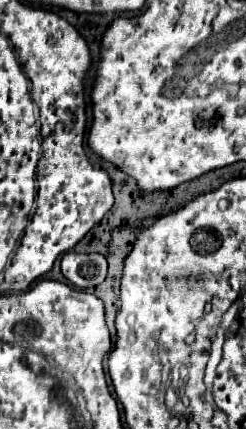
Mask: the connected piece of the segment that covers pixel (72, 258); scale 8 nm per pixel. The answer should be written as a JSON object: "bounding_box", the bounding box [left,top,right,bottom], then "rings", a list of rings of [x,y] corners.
{"bounding_box":[61,252,107,288],"rings":[[[67,252],[61,260],[63,276],[77,288],[91,288],[105,280],[107,260],[103,254]]]}

